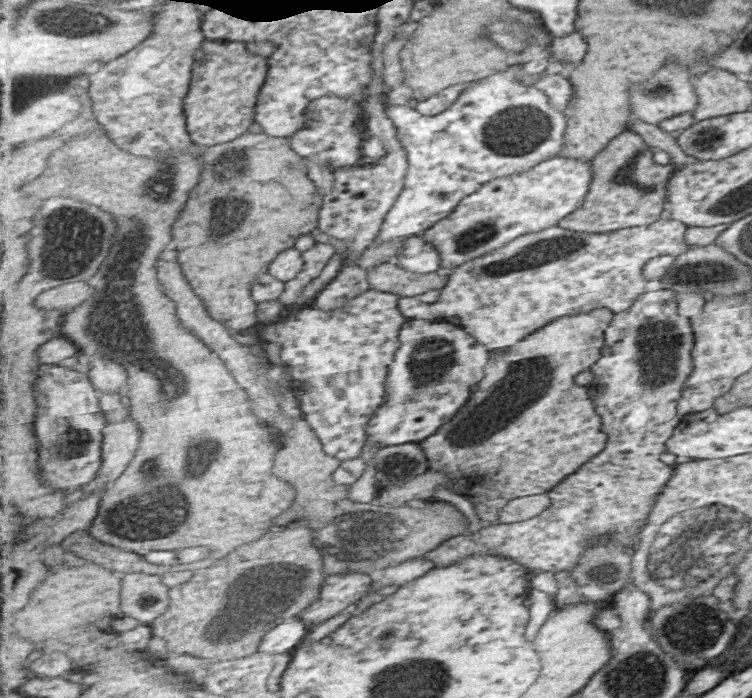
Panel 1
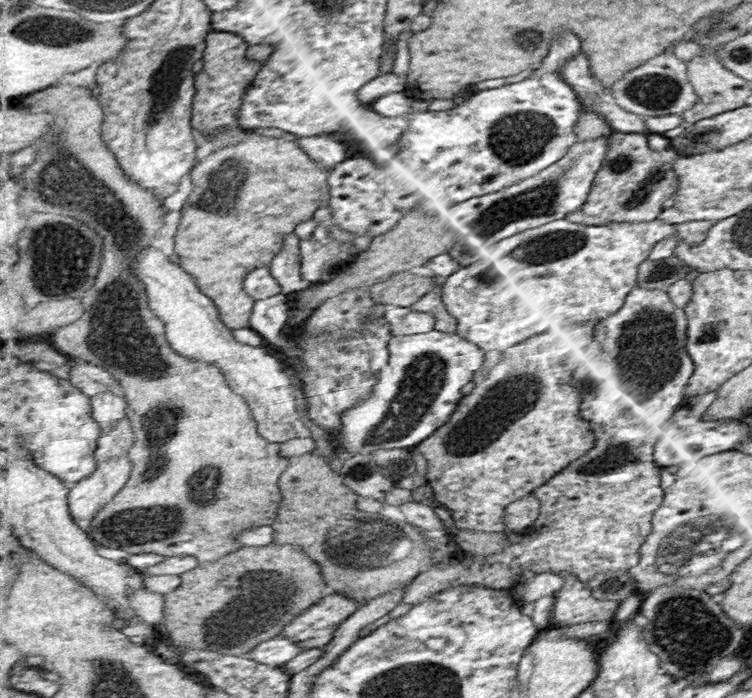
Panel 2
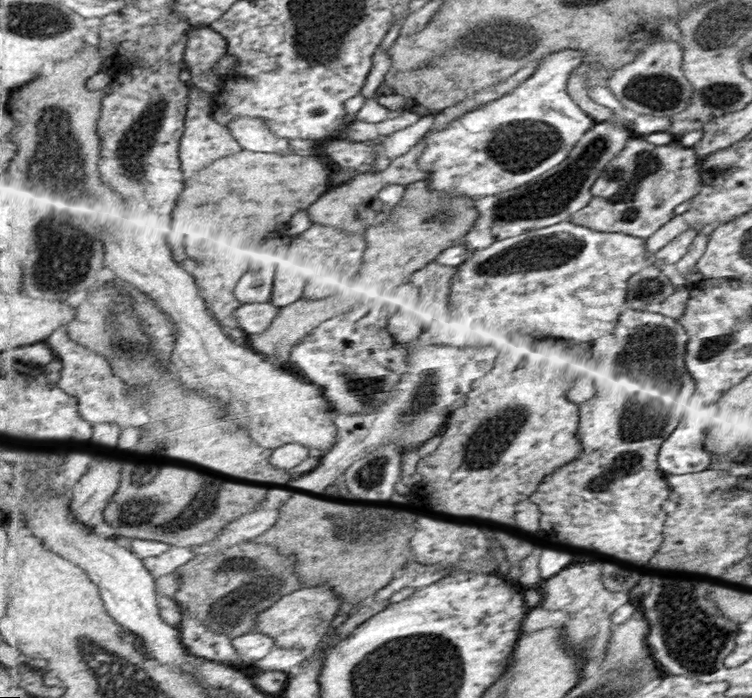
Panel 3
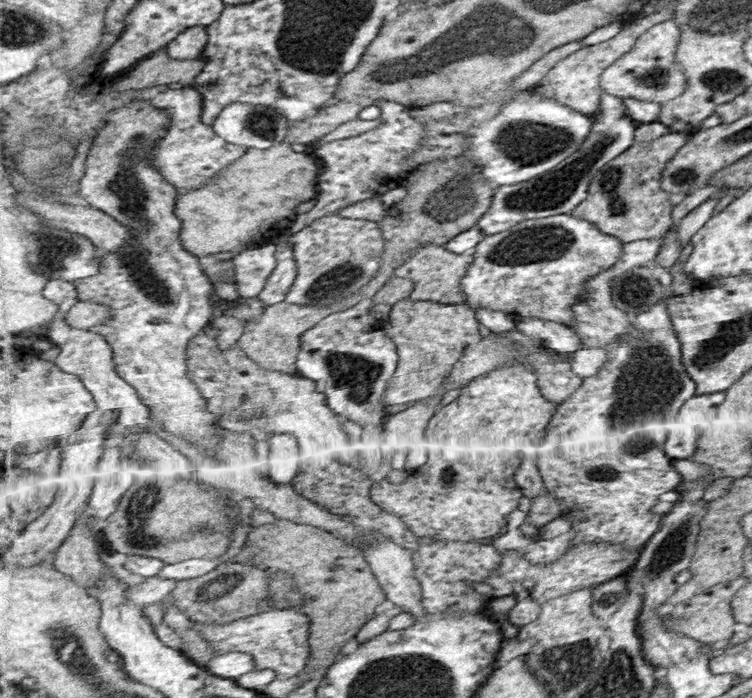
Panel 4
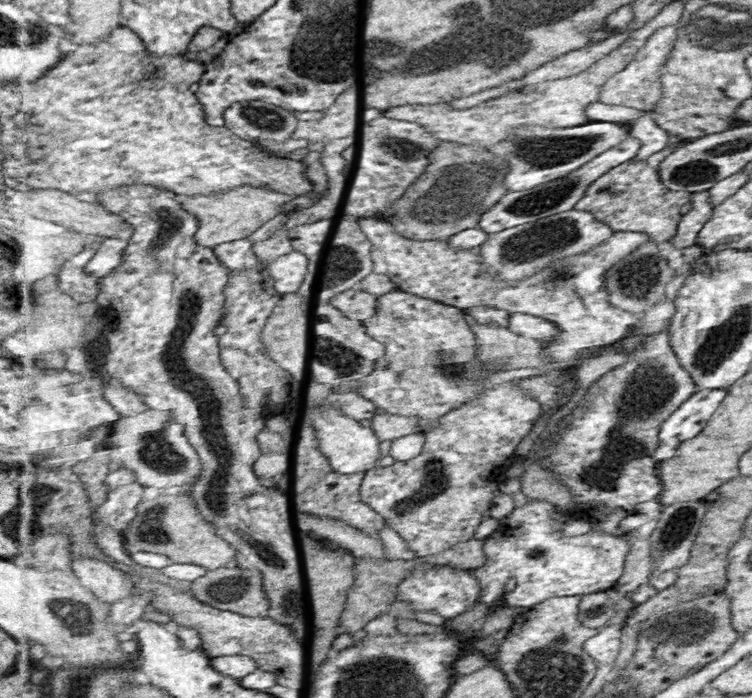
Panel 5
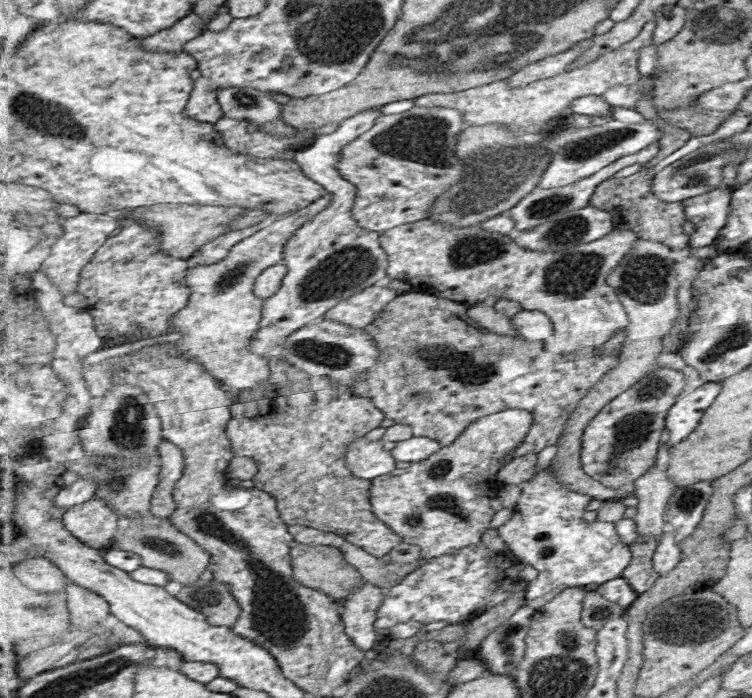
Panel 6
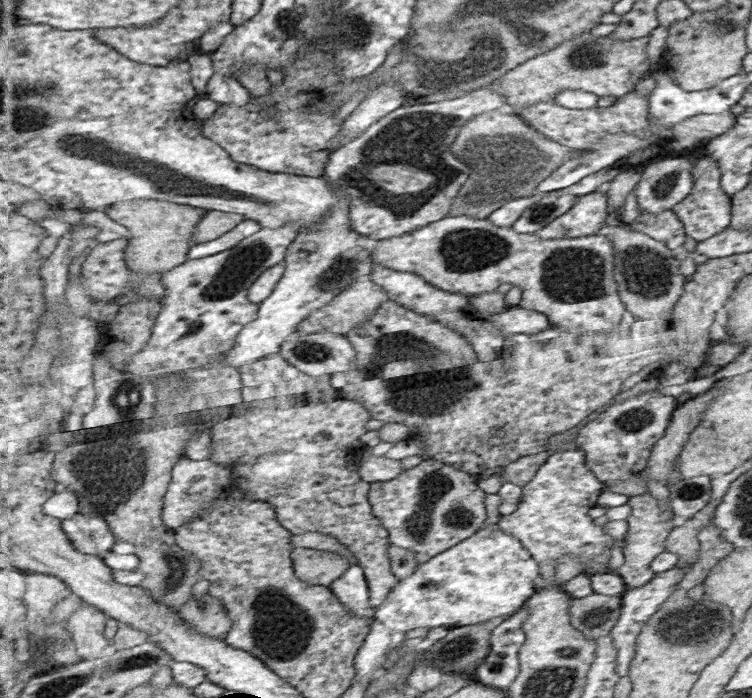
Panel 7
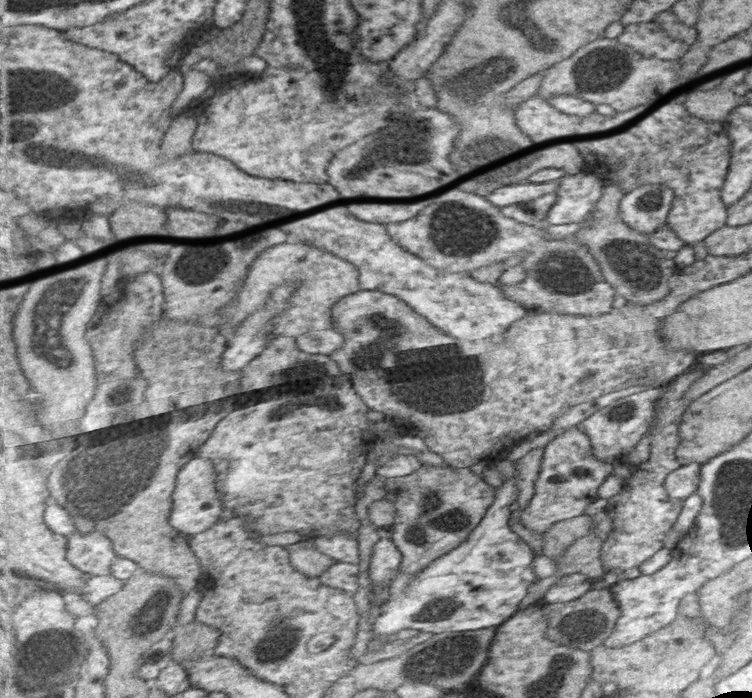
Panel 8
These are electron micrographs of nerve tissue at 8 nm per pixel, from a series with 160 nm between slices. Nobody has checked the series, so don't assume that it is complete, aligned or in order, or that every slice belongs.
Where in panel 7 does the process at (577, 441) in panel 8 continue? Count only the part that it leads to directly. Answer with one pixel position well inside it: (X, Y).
(553, 521)

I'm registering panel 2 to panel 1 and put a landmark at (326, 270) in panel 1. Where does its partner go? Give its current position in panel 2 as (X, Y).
(328, 271)

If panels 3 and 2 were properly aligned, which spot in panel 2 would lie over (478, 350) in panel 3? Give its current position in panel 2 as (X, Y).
(472, 347)

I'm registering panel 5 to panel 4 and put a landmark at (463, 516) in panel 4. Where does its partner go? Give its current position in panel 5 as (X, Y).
(450, 510)

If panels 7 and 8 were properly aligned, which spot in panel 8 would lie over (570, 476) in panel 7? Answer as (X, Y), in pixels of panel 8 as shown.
(568, 471)

